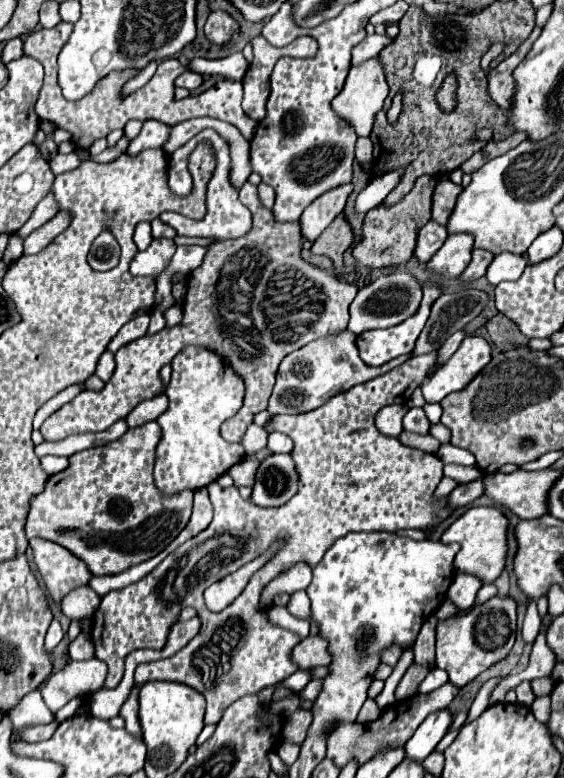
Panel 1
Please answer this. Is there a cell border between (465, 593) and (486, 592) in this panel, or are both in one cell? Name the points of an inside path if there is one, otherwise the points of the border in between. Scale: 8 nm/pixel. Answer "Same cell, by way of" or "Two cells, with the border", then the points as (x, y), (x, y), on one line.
Two cells, with the border (458, 611), (468, 610), (473, 605), (473, 602), (476, 600), (477, 592), (482, 588), (482, 585)

